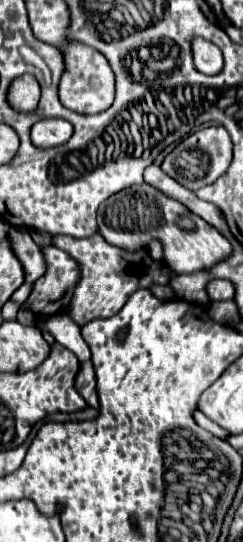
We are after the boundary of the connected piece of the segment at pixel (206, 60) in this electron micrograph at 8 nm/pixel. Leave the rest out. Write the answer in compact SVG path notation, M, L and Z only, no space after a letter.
M194 38L192 42L194 68L202 74L218 74L222 70L222 52L218 46L204 38Z

